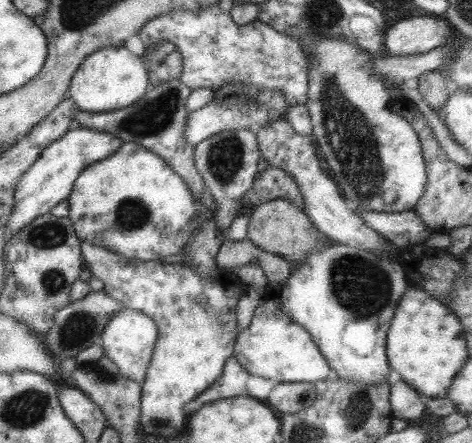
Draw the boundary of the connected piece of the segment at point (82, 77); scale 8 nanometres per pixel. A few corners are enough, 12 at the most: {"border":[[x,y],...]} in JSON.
{"border":[[125,46],[89,54],[68,94],[109,113],[149,88],[147,64]]}

